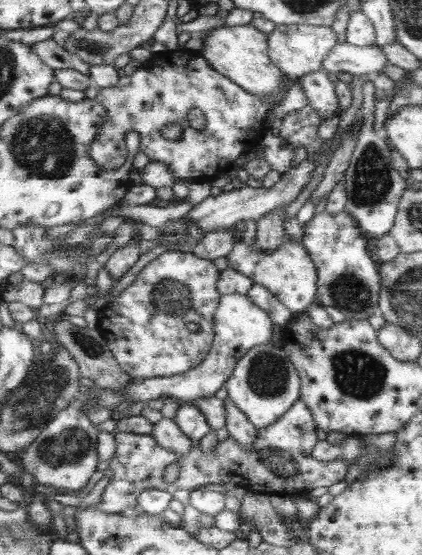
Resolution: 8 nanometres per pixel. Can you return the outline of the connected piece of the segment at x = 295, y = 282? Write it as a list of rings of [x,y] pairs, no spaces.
[[[235,227],[232,230],[237,233],[237,246],[229,254],[229,267],[243,272],[255,284],[265,286],[292,314],[307,311],[317,295],[318,273],[304,244],[285,237],[275,252],[265,254],[257,242],[245,243],[243,233],[238,233]]]

